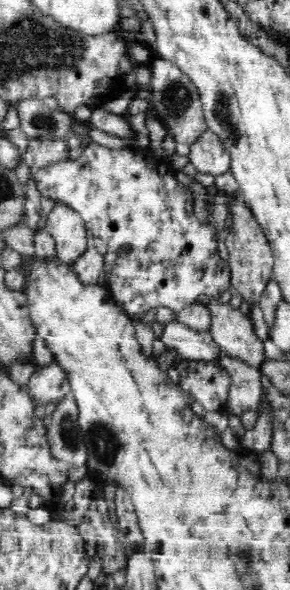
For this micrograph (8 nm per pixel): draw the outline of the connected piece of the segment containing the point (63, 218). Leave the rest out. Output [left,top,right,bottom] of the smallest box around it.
[45,199,87,263]

